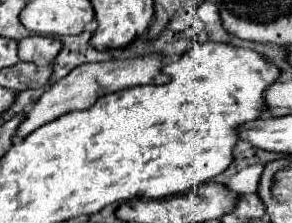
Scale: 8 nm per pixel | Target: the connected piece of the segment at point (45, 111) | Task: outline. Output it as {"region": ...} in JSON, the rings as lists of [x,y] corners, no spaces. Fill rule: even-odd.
{"region":[[[153,52],[147,56],[137,56],[137,58],[127,58],[127,60],[107,60],[107,62],[93,62],[93,64],[83,64],[77,66],[73,72],[69,72],[63,80],[55,82],[33,106],[33,110],[27,114],[25,122],[17,130],[17,138],[25,138],[39,126],[75,110],[89,108],[97,102],[97,98],[119,92],[121,88],[131,88],[139,84],[165,84],[169,82],[169,76],[163,74],[163,54]]]}

